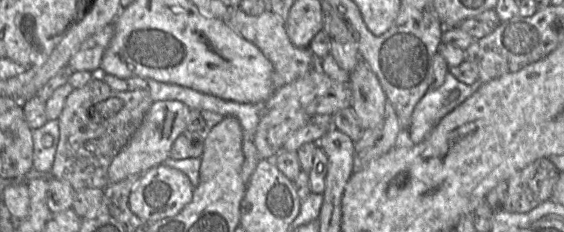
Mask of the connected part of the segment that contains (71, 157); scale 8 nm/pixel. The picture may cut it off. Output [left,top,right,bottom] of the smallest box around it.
[51,74,153,191]

